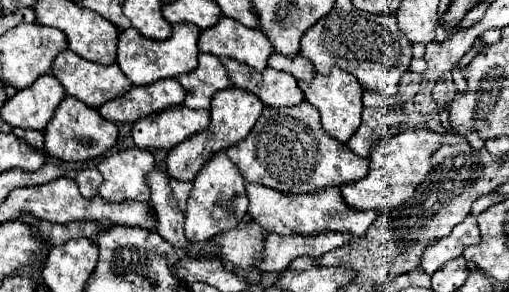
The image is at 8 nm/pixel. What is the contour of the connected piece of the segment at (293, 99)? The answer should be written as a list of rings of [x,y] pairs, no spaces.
[[[221,58],[221,62],[227,68],[233,86],[253,92],[265,106],[299,106],[305,100],[297,80],[291,74],[273,70],[269,66],[263,72],[257,72],[233,58]]]

